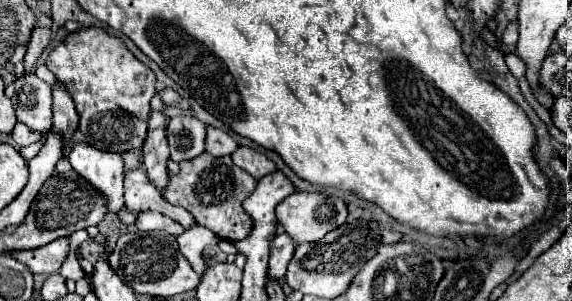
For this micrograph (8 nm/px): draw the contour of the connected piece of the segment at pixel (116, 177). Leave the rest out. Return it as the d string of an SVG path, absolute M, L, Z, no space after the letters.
M74 143L68 153L68 161L76 173L86 177L108 199L108 211L118 213L124 209L124 161L118 153L100 151L86 143Z

